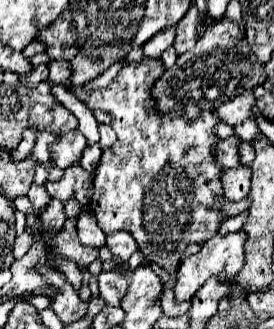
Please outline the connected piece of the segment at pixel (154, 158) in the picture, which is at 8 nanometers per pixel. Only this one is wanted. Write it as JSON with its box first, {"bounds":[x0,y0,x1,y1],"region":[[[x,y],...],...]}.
{"bounds":[49,58,225,278],"region":[[[63,58],[49,62],[49,84],[67,88],[89,110],[101,110],[111,116],[111,128],[117,140],[103,150],[93,178],[95,192],[91,210],[97,218],[97,226],[105,236],[127,230],[139,250],[175,278],[185,248],[213,238],[219,222],[225,218],[215,204],[215,196],[223,196],[221,168],[215,162],[213,148],[217,142],[213,136],[217,118],[211,110],[201,112],[197,120],[157,114],[157,110],[151,108],[149,92],[163,72],[165,66],[161,60],[143,58],[141,62],[123,66],[107,88],[87,92],[81,86],[71,86],[71,62]]]}

